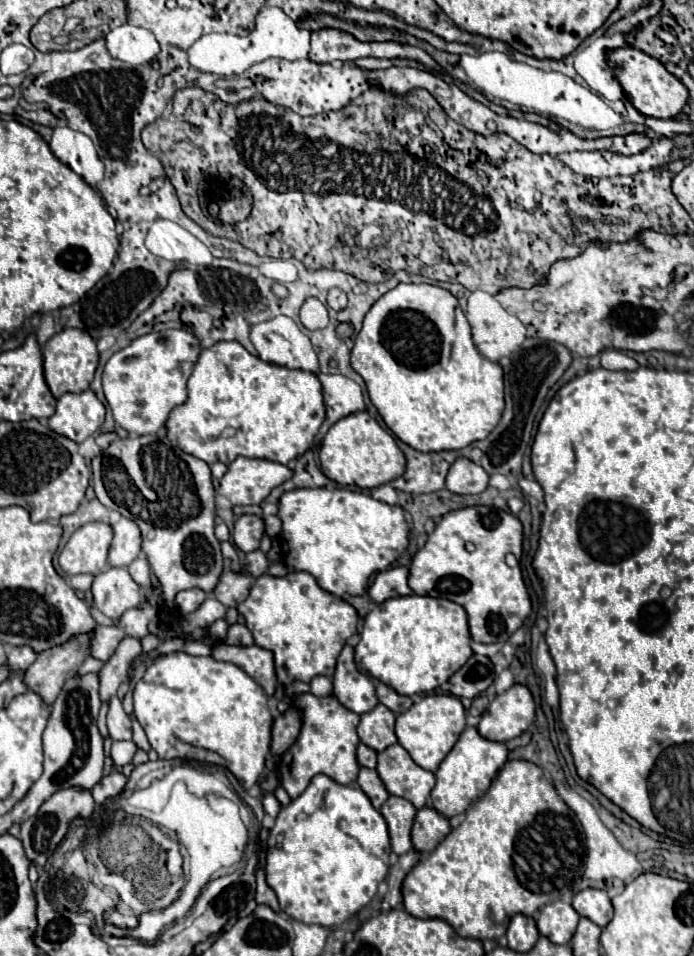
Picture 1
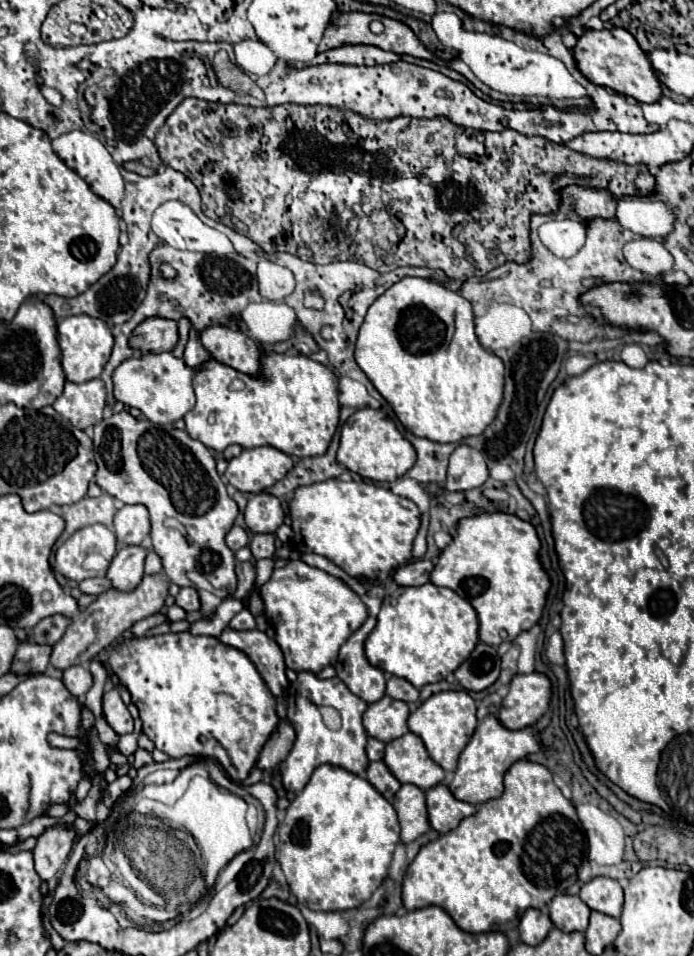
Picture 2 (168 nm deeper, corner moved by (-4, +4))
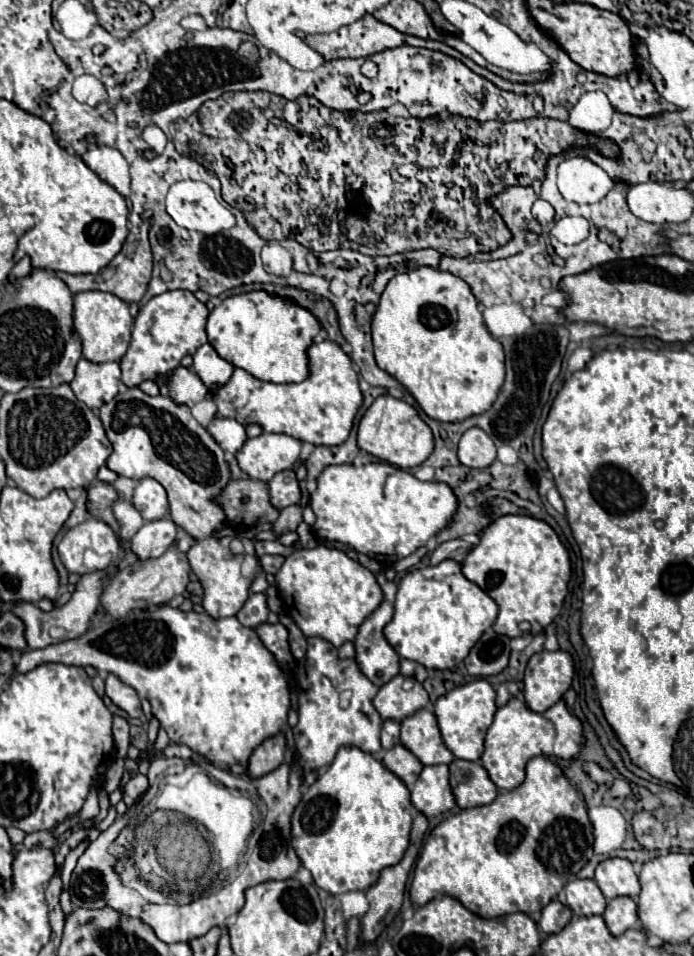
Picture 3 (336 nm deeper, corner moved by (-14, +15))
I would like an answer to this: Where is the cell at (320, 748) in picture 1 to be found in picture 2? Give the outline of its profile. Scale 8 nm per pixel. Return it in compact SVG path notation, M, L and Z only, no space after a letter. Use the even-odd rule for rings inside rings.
M299 672L297 680L291 684L289 690L289 712L287 712L287 722L295 730L295 742L289 752L289 756L281 762L281 776L283 776L283 786L291 792L301 792L305 784L309 782L313 770L321 764L333 764L341 766L353 774L363 774L369 758L365 752L367 744L367 732L361 724L361 716L367 710L367 702L363 702L359 696L349 692L349 688L339 680L339 678L329 678L321 680L313 672ZM329 704L335 706L341 712L343 726L339 730L329 730L323 720L319 706Z

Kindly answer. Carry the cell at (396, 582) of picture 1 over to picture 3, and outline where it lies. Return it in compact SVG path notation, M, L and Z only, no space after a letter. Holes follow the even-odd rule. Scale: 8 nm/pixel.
M461 539L445 541L429 555L429 565L439 565L441 561L447 561L447 559L453 559L459 563L469 553L469 549L471 549L471 543L465 543Z

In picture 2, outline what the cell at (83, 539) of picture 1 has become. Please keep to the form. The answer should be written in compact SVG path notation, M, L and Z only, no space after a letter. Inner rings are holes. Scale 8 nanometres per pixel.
M91 524L89 528L77 530L69 540L65 540L55 552L55 570L69 580L81 582L91 578L93 572L83 570L81 564L89 554L101 554L111 560L115 556L115 534L103 524Z

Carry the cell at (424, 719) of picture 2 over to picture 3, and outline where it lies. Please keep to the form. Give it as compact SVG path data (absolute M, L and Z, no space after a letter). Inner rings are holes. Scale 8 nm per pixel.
M477 679L471 683L459 685L459 687L451 689L449 693L441 695L433 703L433 713L437 717L443 743L457 759L465 759L465 761L479 761L479 757L483 753L483 737L493 721L495 711L497 711L495 691L485 679Z

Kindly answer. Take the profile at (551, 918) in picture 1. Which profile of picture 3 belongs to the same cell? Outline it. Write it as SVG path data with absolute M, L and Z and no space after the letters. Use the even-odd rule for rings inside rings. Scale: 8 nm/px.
M573 879L565 885L567 905L575 915L601 915L605 897L593 879Z

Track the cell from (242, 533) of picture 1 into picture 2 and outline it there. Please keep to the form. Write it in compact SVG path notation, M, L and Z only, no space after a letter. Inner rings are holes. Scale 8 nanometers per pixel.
M259 492L255 494L247 508L245 508L245 522L251 528L251 532L275 532L285 520L283 506L277 496Z

